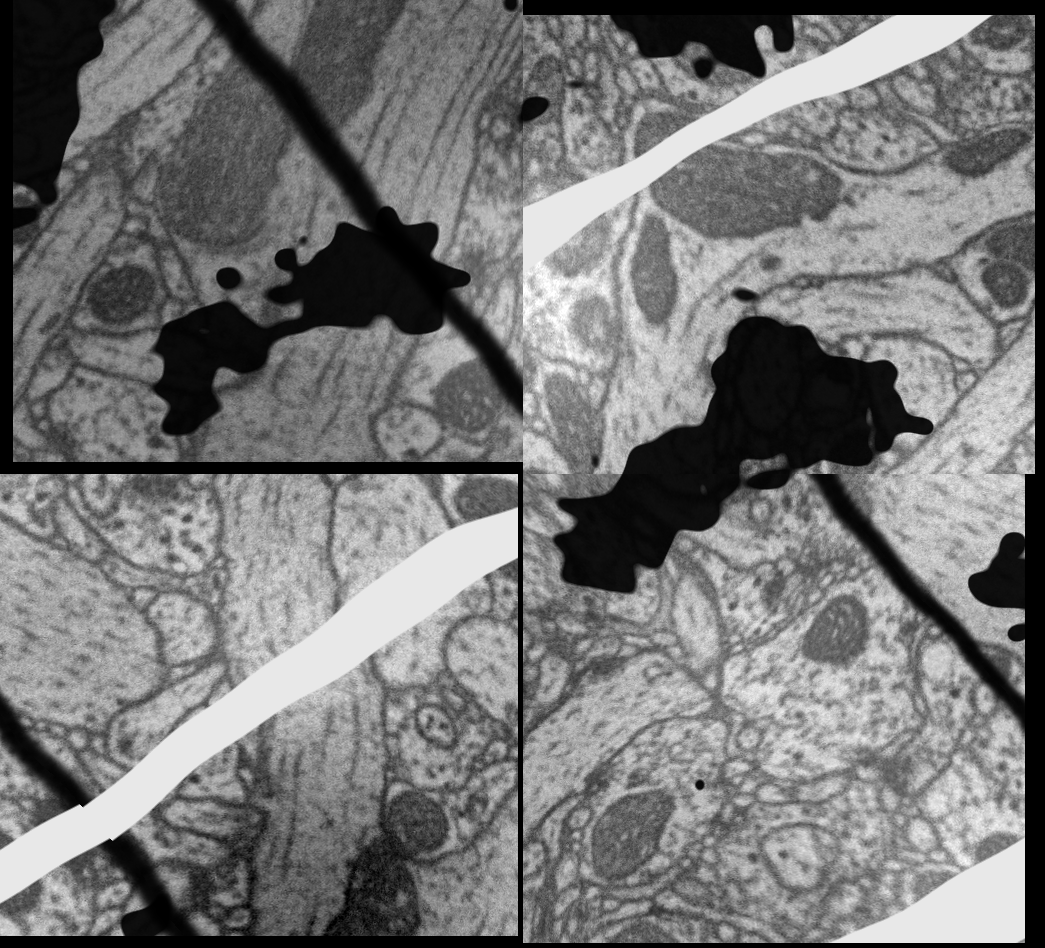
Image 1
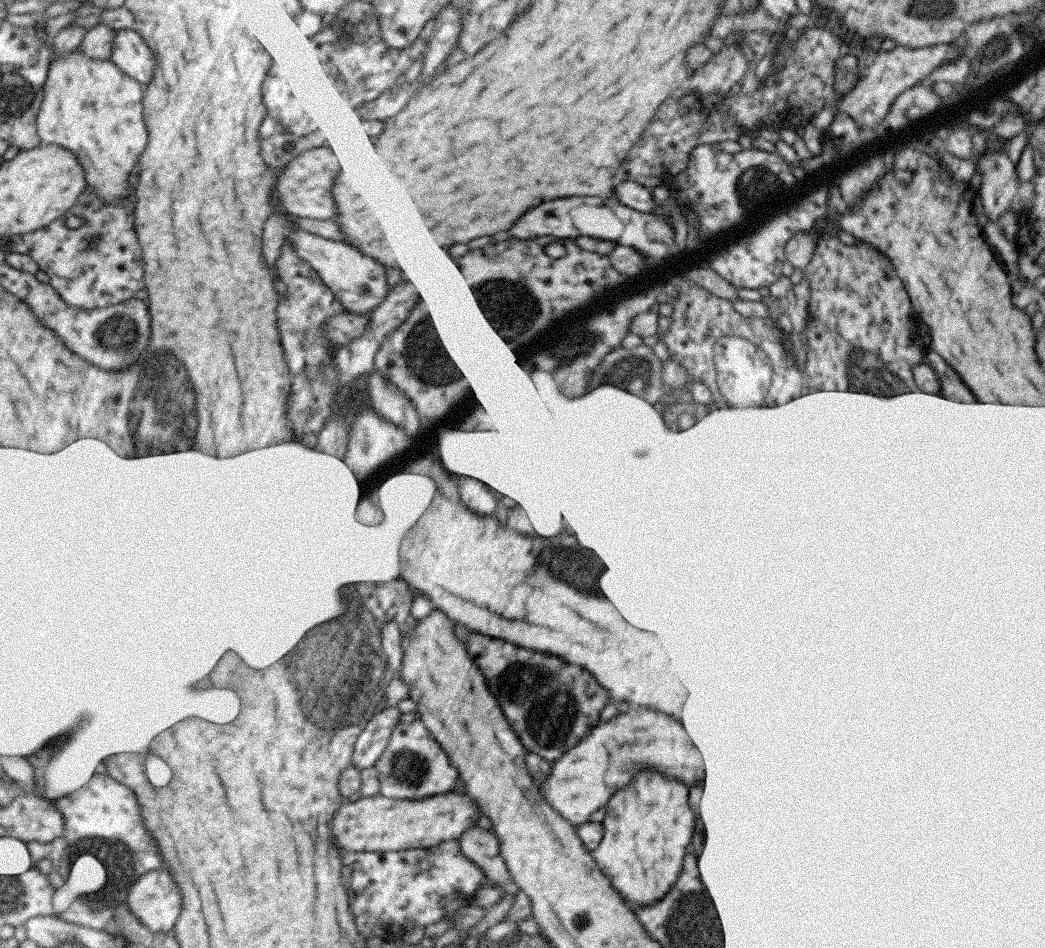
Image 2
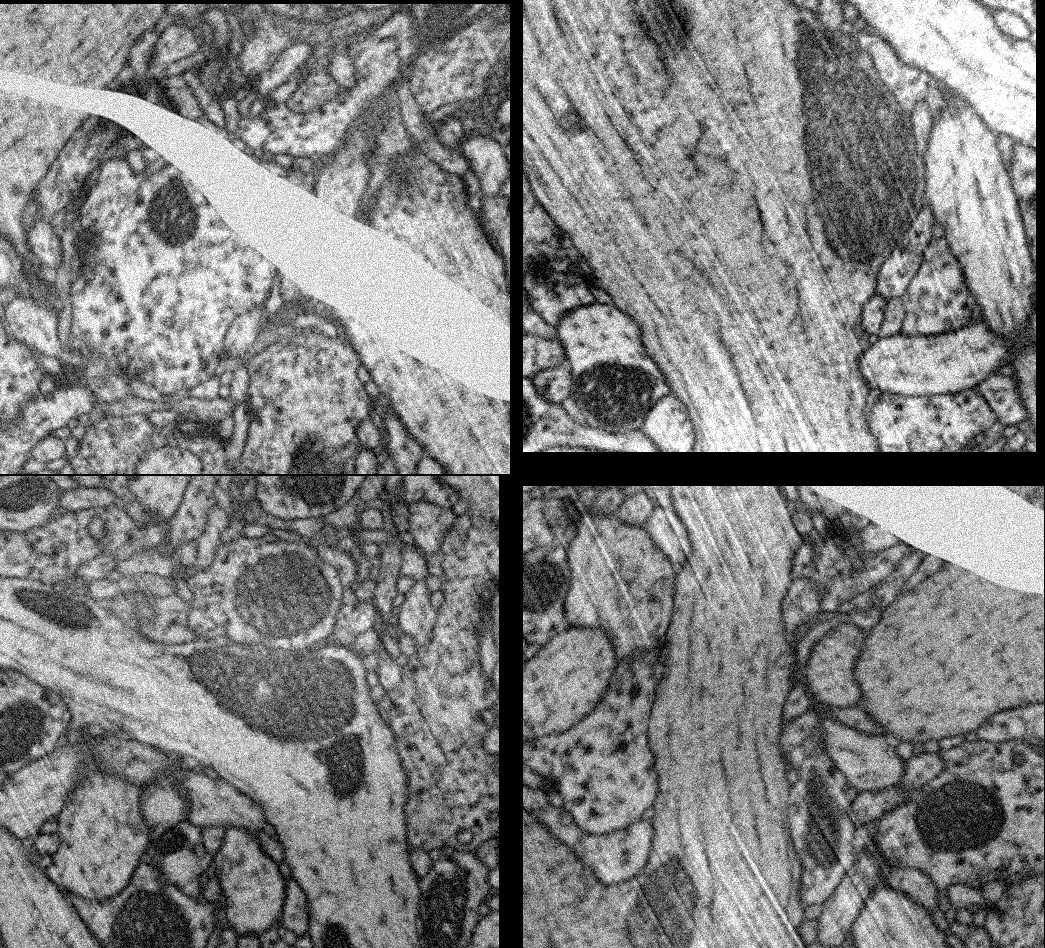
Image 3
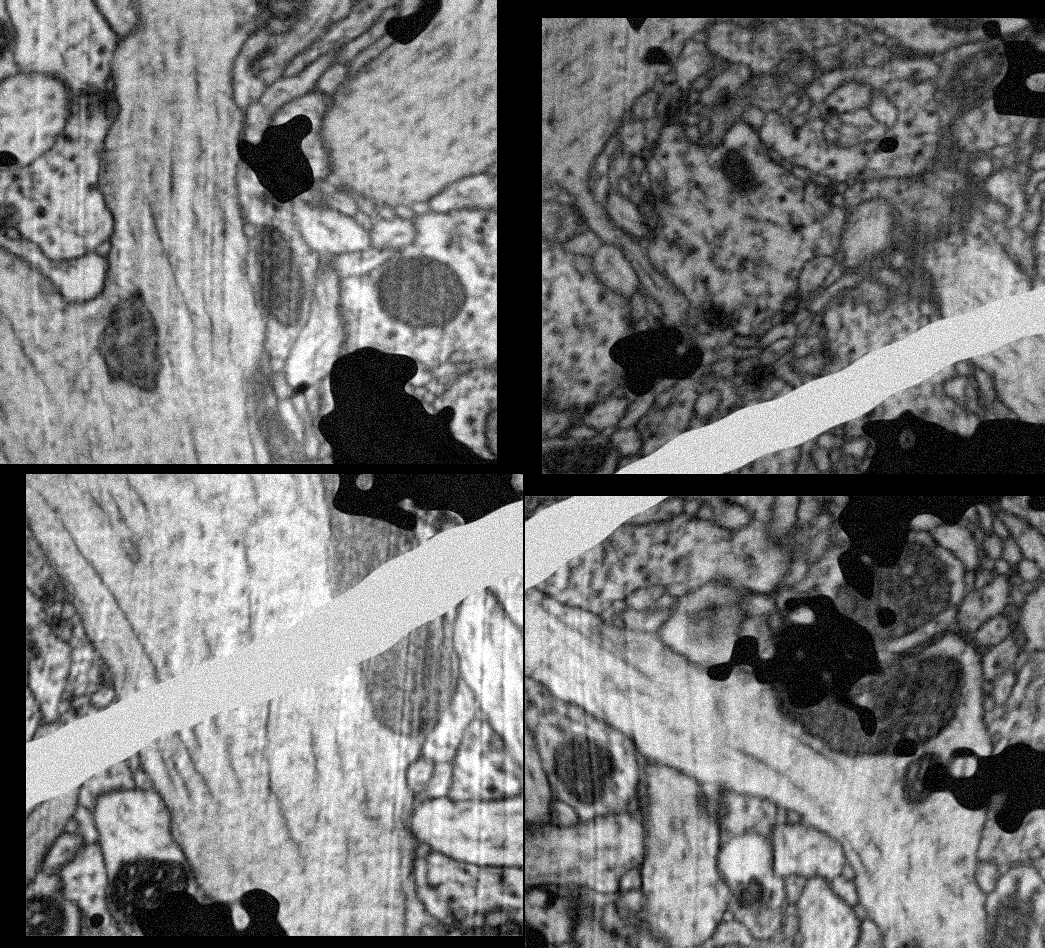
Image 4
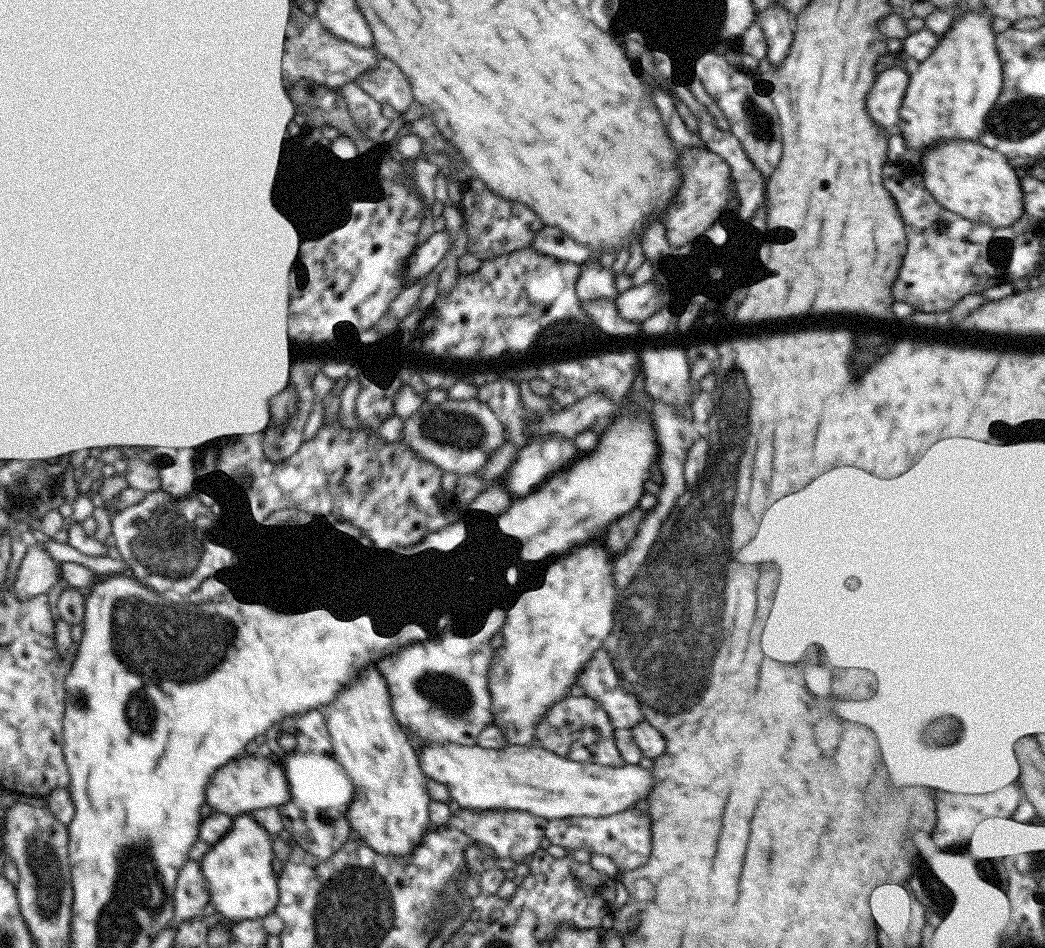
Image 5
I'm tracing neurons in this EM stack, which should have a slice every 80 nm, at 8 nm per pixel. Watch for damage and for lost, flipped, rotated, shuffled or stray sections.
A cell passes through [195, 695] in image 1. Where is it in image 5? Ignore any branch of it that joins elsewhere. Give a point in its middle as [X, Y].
[640, 303]

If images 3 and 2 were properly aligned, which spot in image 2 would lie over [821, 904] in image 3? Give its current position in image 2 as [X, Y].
[317, 430]

